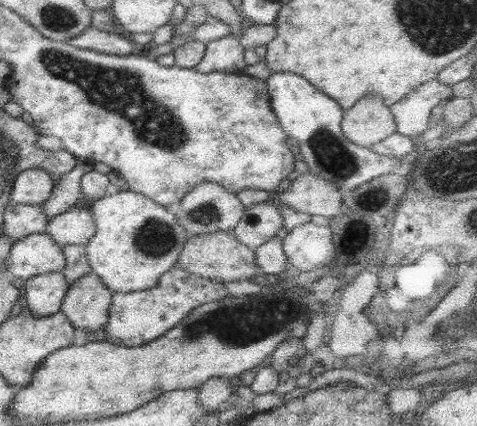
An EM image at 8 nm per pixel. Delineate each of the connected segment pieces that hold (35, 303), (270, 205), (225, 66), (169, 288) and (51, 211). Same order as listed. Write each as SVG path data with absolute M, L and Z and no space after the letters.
M46 272L27 279L24 292L26 307L32 316L50 316L60 310L68 284L61 273Z
M274 198L268 202L246 207L242 219L232 230L239 244L252 250L264 245L264 242L276 237L283 221L276 208Z
M222 38L205 44L203 59L195 66L196 72L241 73L246 68L245 49L238 39Z
M175 266L160 276L158 283L152 288L113 293L109 321L105 328L102 328L107 335L106 341L116 346L134 347L156 340L182 319L186 319L196 307L230 296L230 292L222 283L195 276Z
M77 161L77 165L66 174L61 174L58 184L54 185L50 197L42 204L44 213L51 220L58 214L86 204L86 196L80 188L80 175L89 164Z

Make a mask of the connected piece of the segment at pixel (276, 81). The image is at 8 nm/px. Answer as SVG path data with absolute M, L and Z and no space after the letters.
M274 72L265 83L280 128L284 128L289 139L296 140L297 150L310 174L328 180L338 191L354 190L369 180L394 172L406 162L406 158L383 155L348 140L341 130L343 108L333 98L316 90L302 76L296 76L292 72Z

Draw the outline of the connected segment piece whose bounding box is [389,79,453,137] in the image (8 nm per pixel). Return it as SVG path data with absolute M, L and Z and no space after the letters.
M428 80L412 89L402 100L390 105L397 132L409 137L421 135L428 129L432 109L452 97L452 88L438 82Z

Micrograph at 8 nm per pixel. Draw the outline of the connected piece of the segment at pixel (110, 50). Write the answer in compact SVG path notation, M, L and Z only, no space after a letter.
M92 26L86 28L82 34L66 40L66 43L116 56L128 56L141 51L141 46L134 43L128 35L102 31Z

